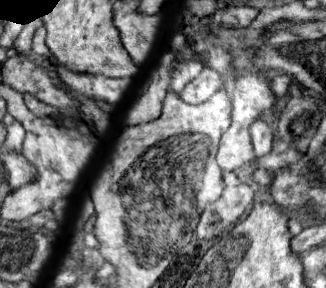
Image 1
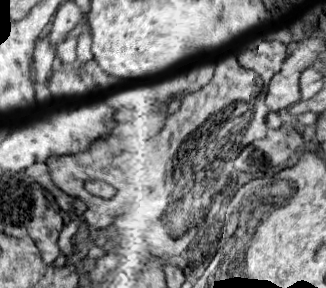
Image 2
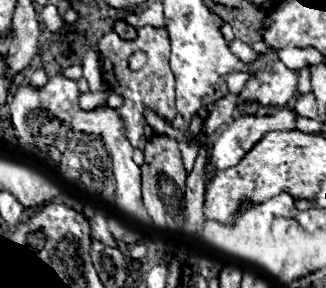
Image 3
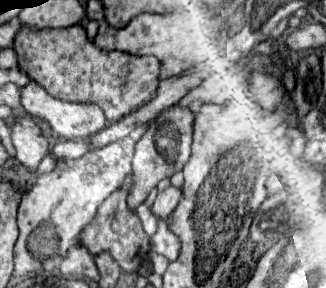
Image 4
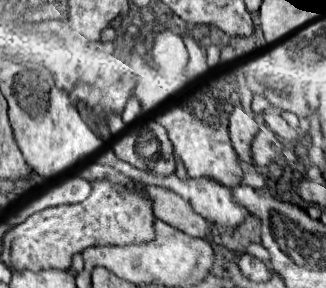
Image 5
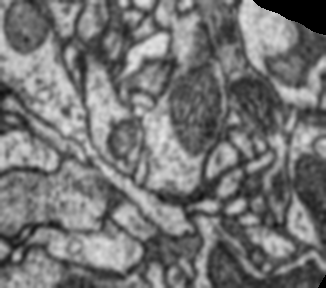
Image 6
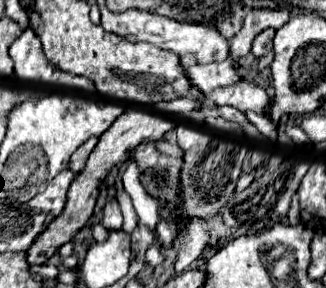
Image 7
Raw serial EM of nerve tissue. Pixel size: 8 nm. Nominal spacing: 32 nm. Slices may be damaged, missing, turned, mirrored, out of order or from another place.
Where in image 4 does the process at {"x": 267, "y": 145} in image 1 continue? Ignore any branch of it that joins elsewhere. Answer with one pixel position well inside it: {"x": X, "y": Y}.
{"x": 270, "y": 90}

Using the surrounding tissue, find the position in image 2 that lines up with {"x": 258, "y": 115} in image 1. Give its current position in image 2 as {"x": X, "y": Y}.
{"x": 316, "y": 67}

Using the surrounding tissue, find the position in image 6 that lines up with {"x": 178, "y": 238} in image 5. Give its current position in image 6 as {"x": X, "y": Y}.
{"x": 118, "y": 233}

